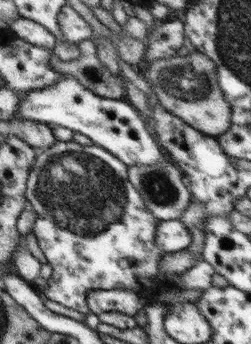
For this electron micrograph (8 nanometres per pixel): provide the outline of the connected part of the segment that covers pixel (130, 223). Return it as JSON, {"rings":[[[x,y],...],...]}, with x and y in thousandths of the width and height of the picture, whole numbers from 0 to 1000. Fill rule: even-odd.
{"rings":[[[291,407],[263,413],[227,410],[215,416],[215,424],[151,439],[139,453],[139,477],[124,483],[124,500],[112,509],[104,573],[127,596],[127,605],[143,610],[143,622],[151,622],[131,677],[147,692],[167,733],[175,733],[175,744],[191,756],[187,773],[207,776],[207,805],[183,814],[191,828],[183,834],[159,834],[199,872],[235,878],[247,890],[263,890],[263,895],[287,895],[287,901],[311,901],[311,907],[351,916],[363,910],[363,898],[359,884],[347,878],[347,863],[367,843],[526,843],[586,875],[625,869],[637,855],[701,846],[697,837],[685,837],[681,811],[709,808],[709,799],[637,794],[637,756],[653,744],[645,724],[622,712],[622,669],[637,642],[614,631],[614,619],[582,605],[566,567],[558,567],[542,544],[510,523],[502,474],[462,459],[462,451],[450,451],[442,439],[414,436],[414,427],[382,419],[335,424]]]}

